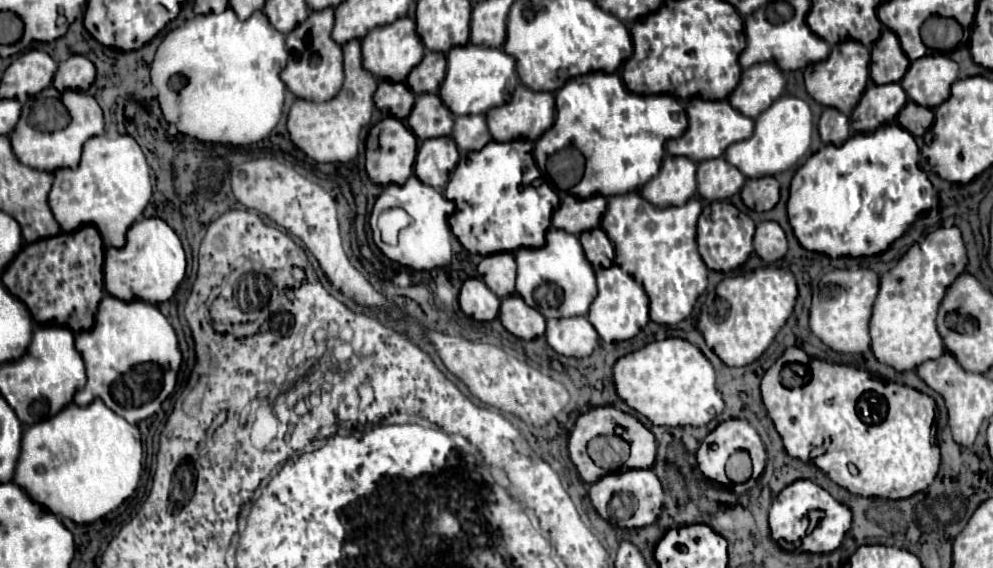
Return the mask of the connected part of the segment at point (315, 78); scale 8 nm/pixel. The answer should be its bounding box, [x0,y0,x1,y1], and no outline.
[281,8,343,102]

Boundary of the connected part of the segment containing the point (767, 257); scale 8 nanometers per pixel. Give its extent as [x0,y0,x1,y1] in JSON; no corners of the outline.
[753,222,787,262]

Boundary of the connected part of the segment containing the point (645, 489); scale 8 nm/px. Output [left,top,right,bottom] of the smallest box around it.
[589,470,663,528]

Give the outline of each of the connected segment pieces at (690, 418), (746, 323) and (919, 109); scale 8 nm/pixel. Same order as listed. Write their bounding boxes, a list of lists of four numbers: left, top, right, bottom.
[[615,338,723,426],[699,266,797,366],[897,100,933,136]]

